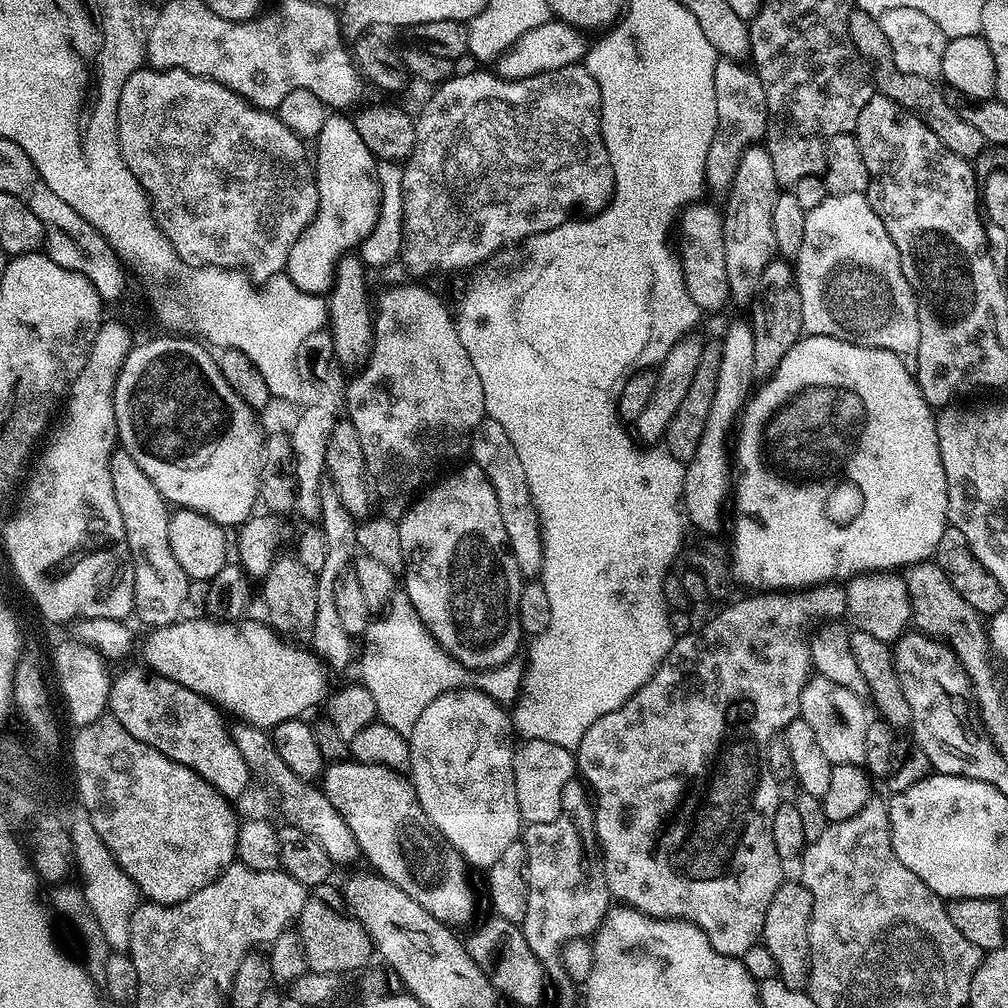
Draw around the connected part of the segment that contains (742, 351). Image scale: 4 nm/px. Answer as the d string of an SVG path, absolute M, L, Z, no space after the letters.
M747 319L732 320L719 337L722 354L718 362L718 386L714 389L714 403L710 406L710 418L706 422L706 431L694 458L687 461L684 469L684 515L697 524L699 531L712 534L720 524L720 515L730 496L730 448L724 443L728 440L728 431L733 431L738 413L748 402L754 391L758 377L754 370L754 334Z

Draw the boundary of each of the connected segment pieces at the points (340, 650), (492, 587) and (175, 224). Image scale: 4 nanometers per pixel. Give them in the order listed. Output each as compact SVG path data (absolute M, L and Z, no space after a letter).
M324 482L320 485L321 494L321 514L318 521L318 527L326 534L326 562L322 566L322 570L316 577L316 597L318 598L318 614L314 614L314 630L310 637L311 651L318 657L325 669L336 672L344 672L348 668L348 663L353 663L354 652L352 656L353 637L346 634L345 628L342 626L342 621L338 615L338 610L334 607L334 582L338 582L338 574L345 571L353 563L354 557L358 552L356 543L357 521L346 510L346 506L342 506L342 498L338 498L336 493L336 485L331 482Z
M468 462L460 467L449 471L436 482L441 484L434 485L404 517L399 517L403 555L408 556L404 576L402 572L402 588L407 592L418 618L442 650L464 668L494 669L502 667L520 652L522 633L518 602L522 577L518 562L508 547L506 526L502 526L502 510L498 510L498 498L494 494L494 486L490 486L490 478L486 478L483 470L474 463Z
M142 66L122 86L122 98L118 98L118 142L120 153L130 166L134 178L148 193L148 202L152 206L152 217L156 225L166 234L170 246L176 251L181 261L185 260L192 268L229 268L243 270L253 281L267 282L283 273L287 266L287 256L299 236L313 222L319 210L316 170L306 149L305 141L283 124L275 111L258 108L250 101L230 90L225 84L212 80L209 76L196 76L186 68L153 68Z

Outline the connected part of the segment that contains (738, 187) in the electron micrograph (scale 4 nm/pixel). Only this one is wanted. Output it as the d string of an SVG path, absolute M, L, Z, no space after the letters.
M751 146L740 155L728 188L728 201L722 207L724 217L724 245L726 246L726 282L733 301L747 305L760 290L762 270L776 255L774 242L774 221L770 219L770 210L774 210L774 202L778 195L778 185L774 178L774 165L770 162L768 149L763 146Z

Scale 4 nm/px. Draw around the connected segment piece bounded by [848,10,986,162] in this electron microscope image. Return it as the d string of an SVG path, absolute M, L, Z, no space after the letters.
M853 10L848 16L848 33L858 54L872 73L875 91L898 102L898 106L902 106L907 112L913 112L919 120L926 122L926 126L930 126L930 130L934 130L934 134L942 138L942 146L946 146L946 150L958 154L966 161L975 161L975 156L986 148L982 134L978 134L978 130L970 126L966 118L959 116L950 102L946 102L945 89L936 80L918 78L918 74L902 74L902 70L894 66L894 54L890 54L890 42L886 42L886 34L882 34L879 19L868 12Z

